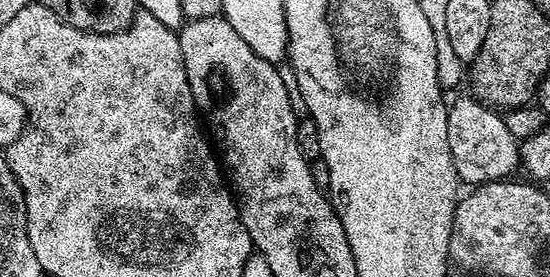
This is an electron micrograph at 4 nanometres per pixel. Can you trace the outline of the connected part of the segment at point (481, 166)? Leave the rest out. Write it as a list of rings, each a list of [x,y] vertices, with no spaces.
[[[467,93],[454,102],[452,100],[448,106],[447,145],[451,150],[452,165],[458,180],[469,187],[506,180],[520,166],[520,144],[518,138],[507,130],[504,118]]]

